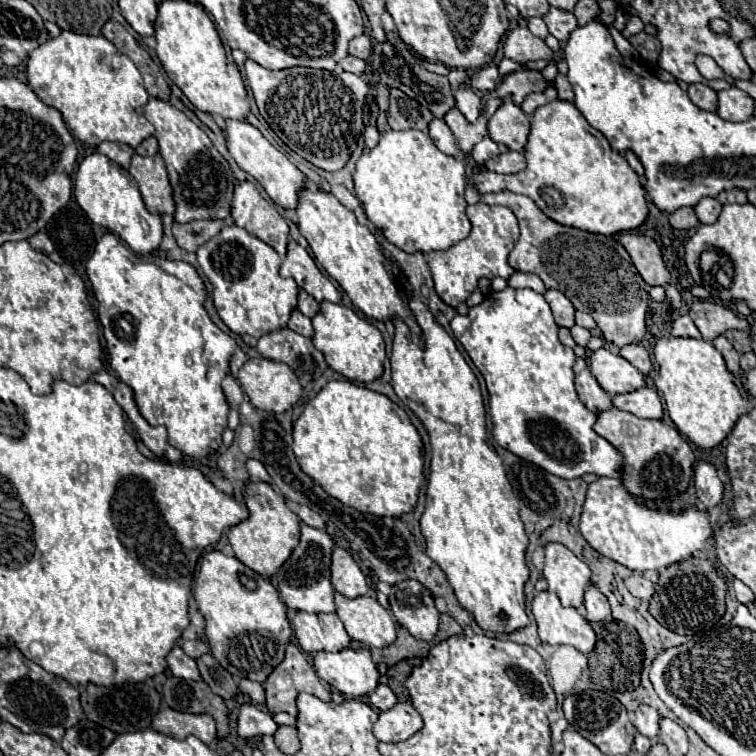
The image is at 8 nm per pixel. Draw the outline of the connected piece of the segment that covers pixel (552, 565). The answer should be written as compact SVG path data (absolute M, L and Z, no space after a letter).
M549 542L545 546L543 576L563 606L573 606L583 612L583 592L589 584L591 570L581 558L577 558L567 546Z

